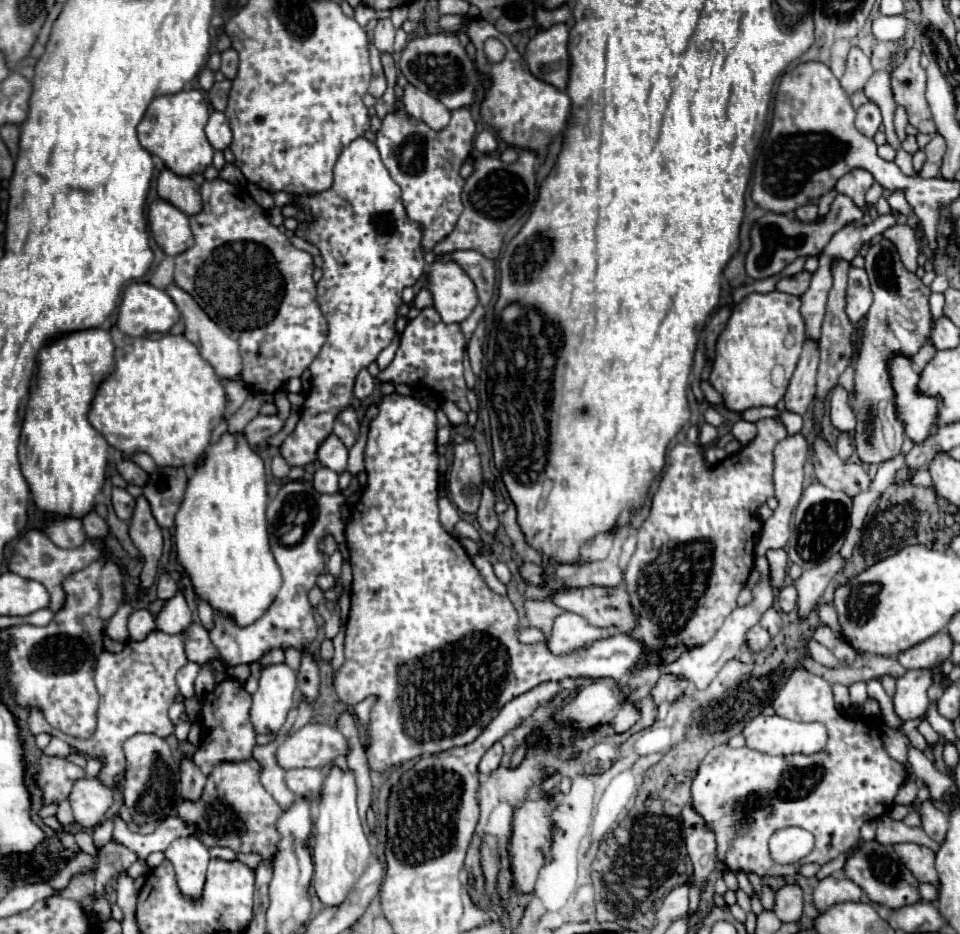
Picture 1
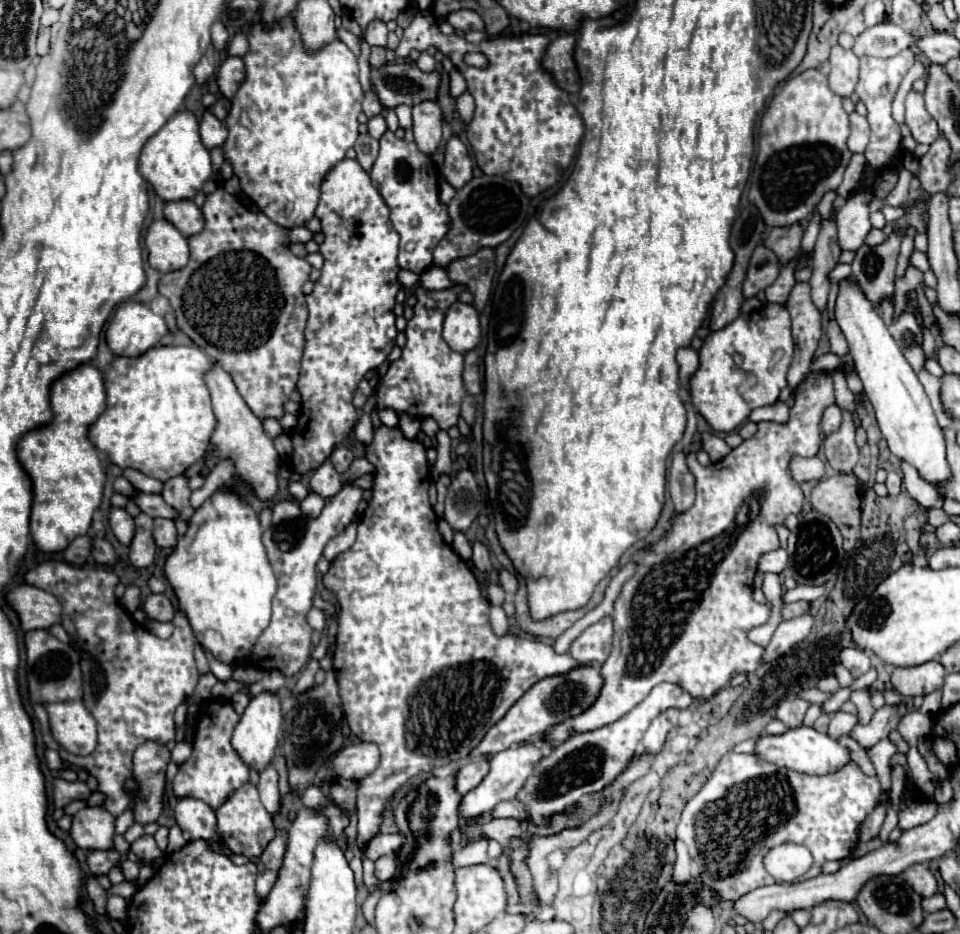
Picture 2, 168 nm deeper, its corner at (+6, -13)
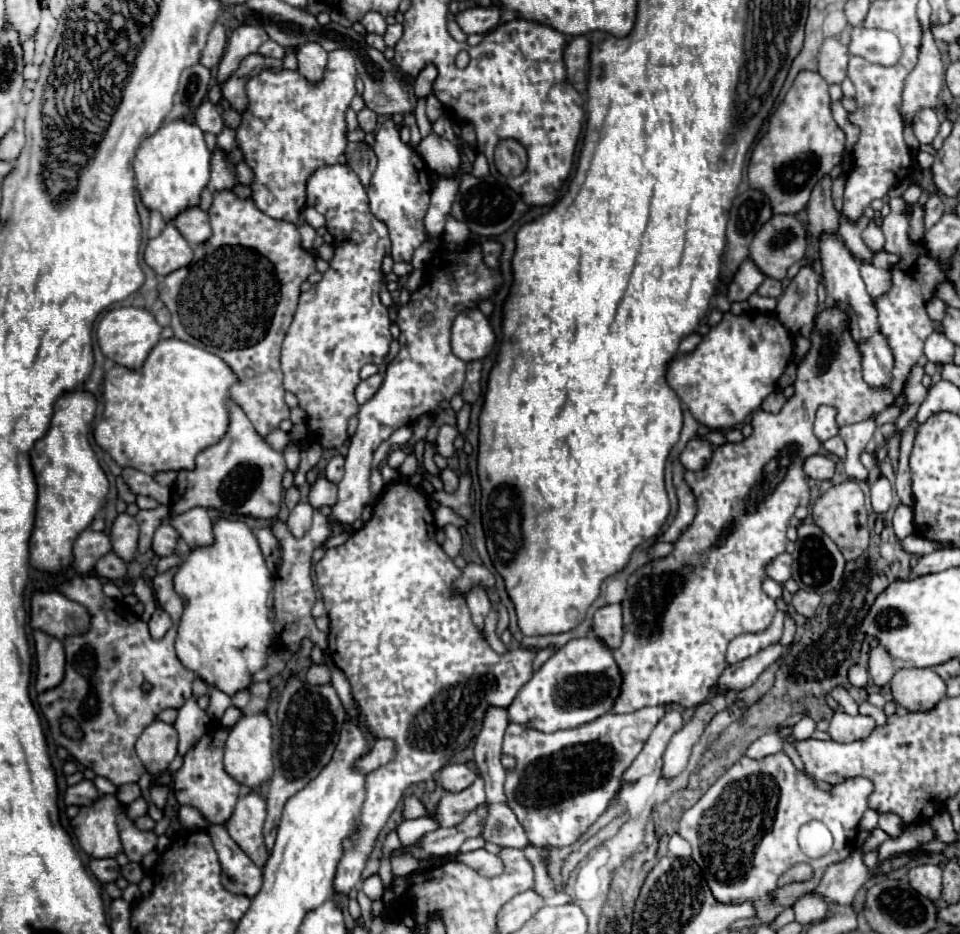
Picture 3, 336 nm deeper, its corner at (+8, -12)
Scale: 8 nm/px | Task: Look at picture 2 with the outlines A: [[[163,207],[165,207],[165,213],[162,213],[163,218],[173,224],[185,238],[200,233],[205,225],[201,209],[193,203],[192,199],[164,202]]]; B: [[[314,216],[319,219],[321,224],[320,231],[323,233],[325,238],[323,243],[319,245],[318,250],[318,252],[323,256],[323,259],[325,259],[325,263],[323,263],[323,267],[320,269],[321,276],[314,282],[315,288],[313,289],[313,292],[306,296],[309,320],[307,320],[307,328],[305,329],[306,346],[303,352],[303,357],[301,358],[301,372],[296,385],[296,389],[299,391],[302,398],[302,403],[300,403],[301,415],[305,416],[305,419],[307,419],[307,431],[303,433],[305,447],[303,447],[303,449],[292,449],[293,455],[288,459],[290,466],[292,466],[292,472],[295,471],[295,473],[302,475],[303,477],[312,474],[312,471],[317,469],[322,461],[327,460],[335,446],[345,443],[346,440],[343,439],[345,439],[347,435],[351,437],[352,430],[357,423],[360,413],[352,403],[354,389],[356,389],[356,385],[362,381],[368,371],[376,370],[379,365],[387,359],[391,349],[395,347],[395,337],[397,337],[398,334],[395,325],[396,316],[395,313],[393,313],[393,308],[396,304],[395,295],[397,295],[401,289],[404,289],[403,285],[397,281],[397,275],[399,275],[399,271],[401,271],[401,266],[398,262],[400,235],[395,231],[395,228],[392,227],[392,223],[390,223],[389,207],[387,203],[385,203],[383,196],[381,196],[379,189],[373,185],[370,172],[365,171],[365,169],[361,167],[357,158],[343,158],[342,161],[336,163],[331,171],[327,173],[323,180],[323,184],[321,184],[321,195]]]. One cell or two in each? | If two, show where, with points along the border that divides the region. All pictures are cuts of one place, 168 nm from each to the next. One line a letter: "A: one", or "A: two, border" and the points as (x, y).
A: one
B: one

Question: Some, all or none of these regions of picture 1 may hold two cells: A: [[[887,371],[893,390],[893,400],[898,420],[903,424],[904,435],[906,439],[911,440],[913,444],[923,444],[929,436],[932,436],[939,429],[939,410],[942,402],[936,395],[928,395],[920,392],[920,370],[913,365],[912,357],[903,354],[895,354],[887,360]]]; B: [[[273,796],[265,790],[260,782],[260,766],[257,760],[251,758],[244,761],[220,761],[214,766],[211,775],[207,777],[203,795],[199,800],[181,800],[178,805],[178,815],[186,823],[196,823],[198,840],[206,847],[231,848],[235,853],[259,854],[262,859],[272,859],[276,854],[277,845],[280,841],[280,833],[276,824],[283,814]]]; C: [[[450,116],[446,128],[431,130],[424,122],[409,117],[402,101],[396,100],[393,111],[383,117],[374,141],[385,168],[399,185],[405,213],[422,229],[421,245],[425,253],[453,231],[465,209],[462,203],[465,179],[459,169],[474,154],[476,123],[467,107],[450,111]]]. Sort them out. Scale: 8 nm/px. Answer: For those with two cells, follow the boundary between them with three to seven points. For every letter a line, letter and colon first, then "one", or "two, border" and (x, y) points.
A: one
B: one
C: one

